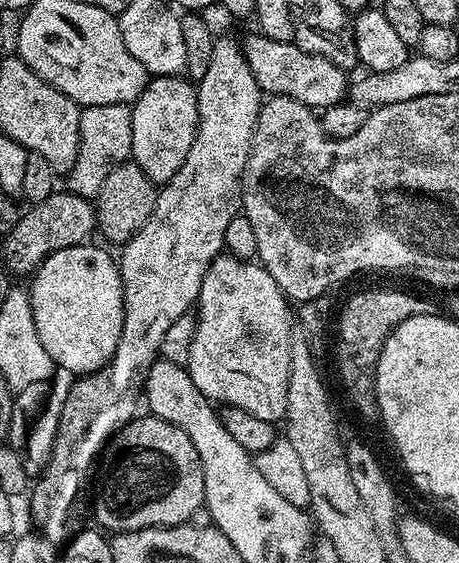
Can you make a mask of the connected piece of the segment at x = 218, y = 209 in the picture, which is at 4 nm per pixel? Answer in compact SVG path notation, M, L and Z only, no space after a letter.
M219 38L217 42L215 42L214 48L212 49L212 65L208 68L208 73L204 73L204 77L197 80L196 90L198 92L198 132L192 141L192 149L188 149L188 157L184 157L184 165L180 165L176 177L172 177L169 183L165 184L165 186L159 190L158 200L154 206L152 217L148 217L146 224L121 248L122 259L120 255L120 270L122 273L122 296L124 297L124 305L126 306L126 316L124 317L124 325L120 329L120 341L116 345L116 353L112 353L110 360L108 360L99 371L92 371L89 375L84 375L73 380L75 383L71 385L70 392L64 395L62 399L60 425L56 433L56 445L52 449L52 457L48 461L48 465L45 469L42 470L41 475L37 476L36 482L33 484L32 490L28 495L28 500L30 499L30 515L34 518L35 525L38 526L35 527L37 534L42 535L48 541L52 541L56 545L69 543L79 531L83 530L84 523L82 523L82 518L88 515L88 500L92 495L92 480L96 475L96 460L105 452L110 440L113 439L131 419L139 414L138 403L140 407L140 400L143 398L146 378L148 377L148 369L152 369L152 365L160 357L159 351L161 349L161 341L164 339L164 333L175 324L179 317L187 314L187 312L197 304L202 282L208 273L208 269L212 265L212 261L217 255L223 254L223 243L225 241L228 223L240 214L242 205L242 174L244 173L246 158L250 152L250 139L248 136L251 134L254 123L258 119L260 92L256 85L256 77L252 77L252 69L248 69L248 61L244 57L242 48L237 42L233 43L230 39L222 38Z

